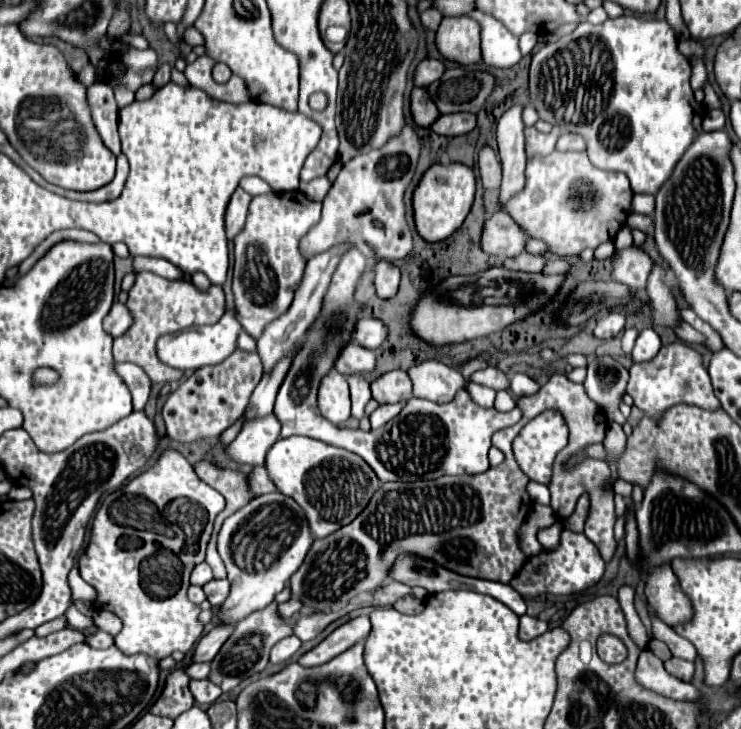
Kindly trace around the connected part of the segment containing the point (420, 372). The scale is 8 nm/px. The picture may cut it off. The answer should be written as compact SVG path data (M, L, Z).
M426 360L418 366L412 366L408 372L414 384L414 396L432 400L436 404L454 400L456 392L468 386L456 368L450 368L438 360Z

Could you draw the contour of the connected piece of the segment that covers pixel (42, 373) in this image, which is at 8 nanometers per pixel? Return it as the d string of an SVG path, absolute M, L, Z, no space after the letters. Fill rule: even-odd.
M38 368L34 374L34 384L42 384L42 386L50 386L58 382L58 374L52 368Z

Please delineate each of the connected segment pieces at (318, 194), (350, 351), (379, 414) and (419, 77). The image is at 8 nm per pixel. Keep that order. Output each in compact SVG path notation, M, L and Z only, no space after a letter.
M322 176L322 178L314 178L312 182L302 182L300 184L300 190L306 194L306 196L310 196L310 200L318 200L318 202L322 202L324 200L324 196L328 194L328 190L330 190L330 182L328 182L328 178L326 176Z
M348 344L336 360L336 370L344 376L372 372L376 368L376 354L360 344Z
M382 404L382 406L378 406L378 408L370 414L370 424L372 424L372 428L380 428L380 426L384 426L386 422L390 422L394 416L400 414L402 406L404 406L404 404Z
M426 58L418 64L416 68L416 76L414 76L414 84L416 86L430 86L432 82L440 80L442 74L446 72L446 66L442 60L434 60L434 58Z

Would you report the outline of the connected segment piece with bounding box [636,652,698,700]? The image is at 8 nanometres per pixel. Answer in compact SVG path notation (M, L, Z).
M642 652L640 654L638 666L636 666L636 682L642 688L652 690L656 694L662 694L666 698L674 698L674 700L698 698L698 690L692 684L670 676L664 670L662 660L654 652Z

